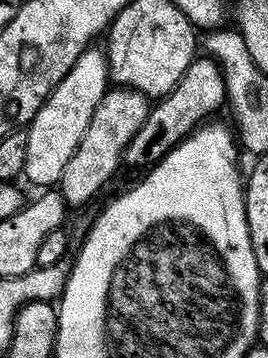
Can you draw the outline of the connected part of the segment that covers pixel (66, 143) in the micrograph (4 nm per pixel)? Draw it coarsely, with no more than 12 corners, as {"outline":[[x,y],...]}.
{"outline":[[105,50],[78,55],[27,126],[23,176],[59,182],[110,88]]}

